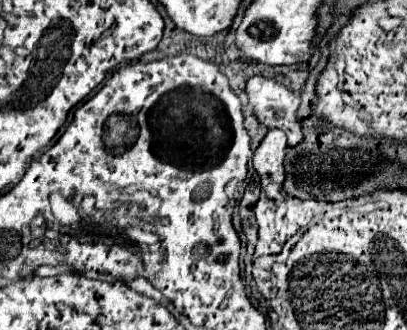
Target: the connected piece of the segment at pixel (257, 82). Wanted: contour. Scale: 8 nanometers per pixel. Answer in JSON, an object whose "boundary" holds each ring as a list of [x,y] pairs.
{"boundary":[[[254,75],[246,81],[246,95],[250,105],[254,107],[254,115],[260,125],[280,127],[286,133],[290,147],[302,141],[304,135],[296,117],[300,97],[296,93],[276,83],[274,79]]]}

